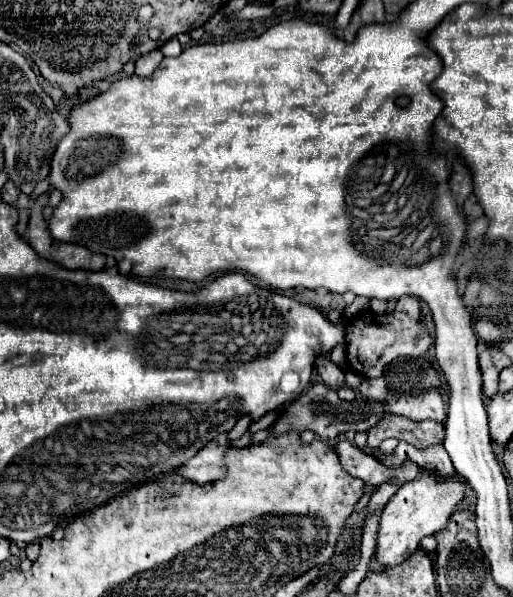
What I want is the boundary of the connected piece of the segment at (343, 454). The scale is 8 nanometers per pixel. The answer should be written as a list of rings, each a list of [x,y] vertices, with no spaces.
[[[349,440],[337,442],[337,454],[339,454],[341,466],[351,476],[357,476],[369,484],[393,482],[395,486],[401,486],[403,482],[415,480],[421,474],[421,468],[411,460],[405,460],[405,464],[401,468],[387,468],[375,456],[365,454],[363,450],[355,448]]]

